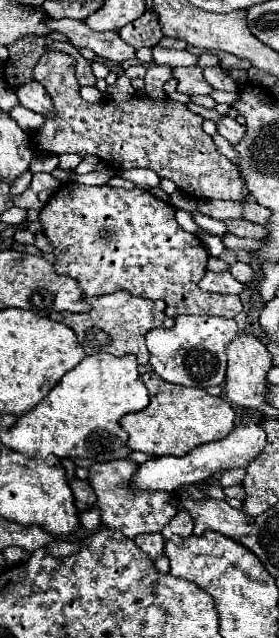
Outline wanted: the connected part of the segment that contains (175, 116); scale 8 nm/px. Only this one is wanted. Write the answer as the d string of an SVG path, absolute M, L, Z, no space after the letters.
M47 51L41 55L33 67L33 79L43 83L47 93L53 99L53 117L45 117L45 123L31 135L31 141L37 151L63 155L77 153L81 157L95 155L113 169L153 169L161 179L171 179L179 191L193 199L233 199L243 201L249 193L243 185L237 165L233 165L223 153L219 153L213 139L201 129L203 117L187 109L187 105L173 99L153 99L149 95L131 97L127 101L101 99L97 103L87 103L79 95L79 83L75 77L75 59L61 51Z

